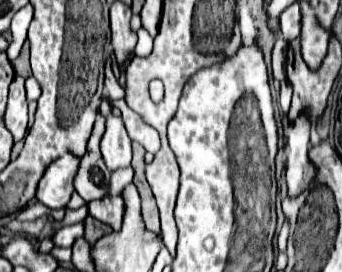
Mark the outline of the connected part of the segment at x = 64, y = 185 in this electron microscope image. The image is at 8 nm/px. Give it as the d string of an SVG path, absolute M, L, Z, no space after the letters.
M66 153L52 161L38 183L36 197L50 209L64 209L74 193L74 177L80 167L80 159L74 153Z

